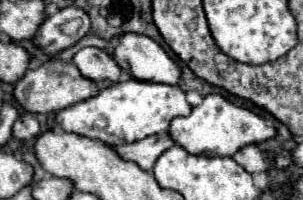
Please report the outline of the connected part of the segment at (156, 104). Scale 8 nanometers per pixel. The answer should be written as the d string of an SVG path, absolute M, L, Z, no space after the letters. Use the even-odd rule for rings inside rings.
M130 79L104 87L98 91L98 95L58 111L54 115L54 121L66 133L76 133L88 139L102 141L106 145L122 145L164 133L174 117L190 115L190 111L192 107L186 103L186 95L180 87Z

